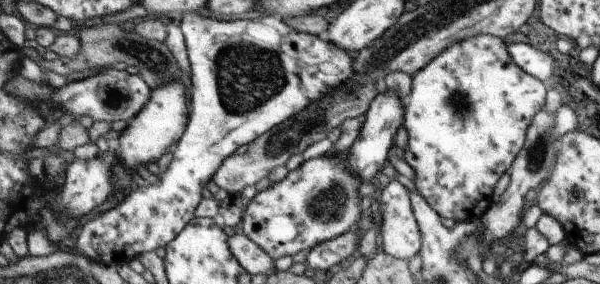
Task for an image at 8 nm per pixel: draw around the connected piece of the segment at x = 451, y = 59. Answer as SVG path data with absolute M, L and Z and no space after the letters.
M473 35L463 39L461 43L453 43L449 49L445 49L439 57L435 57L425 69L421 69L417 75L412 76L413 89L408 97L407 113L405 114L405 129L409 134L409 143L405 151L406 163L413 169L415 179L413 183L416 190L427 199L429 205L444 219L453 219L455 222L469 222L481 219L482 215L493 205L491 201L495 185L499 183L501 175L505 175L512 169L513 163L520 157L521 151L528 143L528 131L532 126L533 119L545 109L545 95L549 88L541 79L537 79L522 67L519 67L513 56L509 53L508 45L503 38L492 35Z

